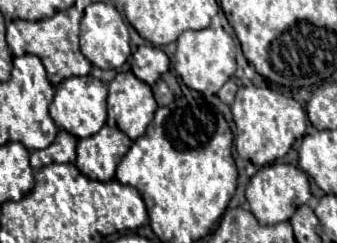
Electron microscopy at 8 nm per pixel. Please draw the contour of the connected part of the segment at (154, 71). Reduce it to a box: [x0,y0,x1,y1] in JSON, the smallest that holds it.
[132,45,170,85]

